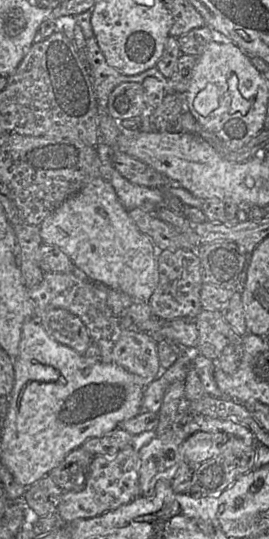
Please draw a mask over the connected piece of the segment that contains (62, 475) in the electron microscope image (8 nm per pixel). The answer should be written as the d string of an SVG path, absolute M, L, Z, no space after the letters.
M76 448L48 476L63 491L80 492L86 486L93 457L82 448Z

